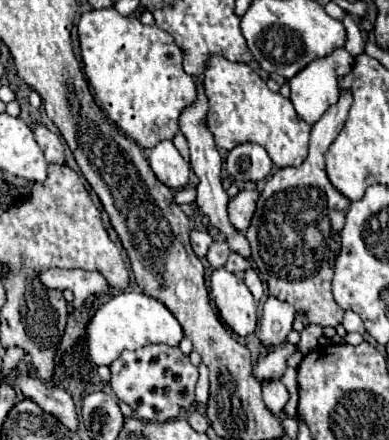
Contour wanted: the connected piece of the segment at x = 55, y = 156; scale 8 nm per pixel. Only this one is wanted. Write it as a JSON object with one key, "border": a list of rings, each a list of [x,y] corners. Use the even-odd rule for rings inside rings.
{"border":[[[35,123],[33,125],[33,133],[35,133],[35,139],[39,143],[39,147],[43,149],[45,153],[45,159],[49,163],[59,163],[59,165],[65,165],[65,149],[63,149],[63,143],[57,135],[53,135],[51,131],[47,131],[43,125]]]}

